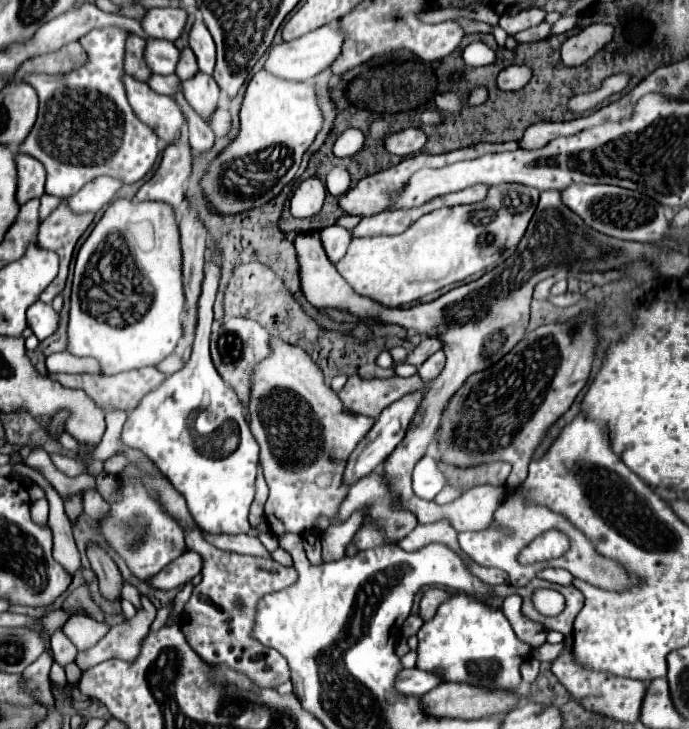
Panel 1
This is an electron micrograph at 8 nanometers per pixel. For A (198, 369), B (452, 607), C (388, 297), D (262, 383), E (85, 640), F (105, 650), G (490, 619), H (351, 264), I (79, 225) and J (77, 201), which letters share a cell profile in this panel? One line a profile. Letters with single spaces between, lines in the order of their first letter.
A
B G
C H
D
E
F
I
J

